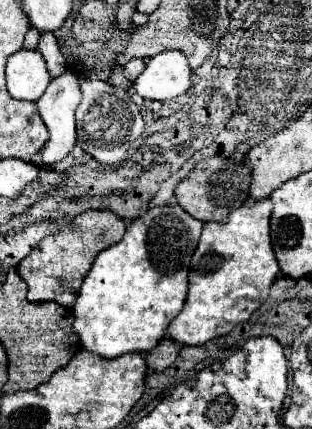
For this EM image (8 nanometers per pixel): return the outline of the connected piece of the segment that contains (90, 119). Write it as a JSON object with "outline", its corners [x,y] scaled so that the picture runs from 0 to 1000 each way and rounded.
{"outline":[[[304,170],[253,179],[266,231],[247,249],[247,333],[330,385],[369,385],[401,371],[413,338],[458,310],[458,273],[446,249],[420,235],[413,217],[388,203],[362,203],[343,189],[311,184]]]}

